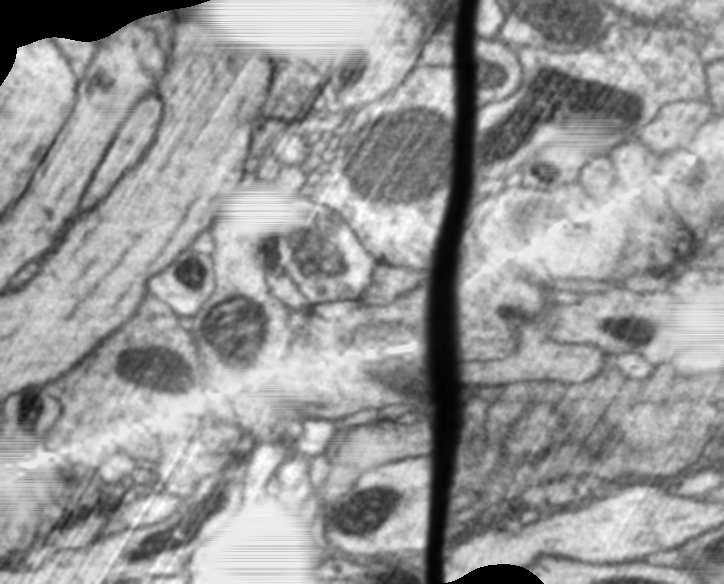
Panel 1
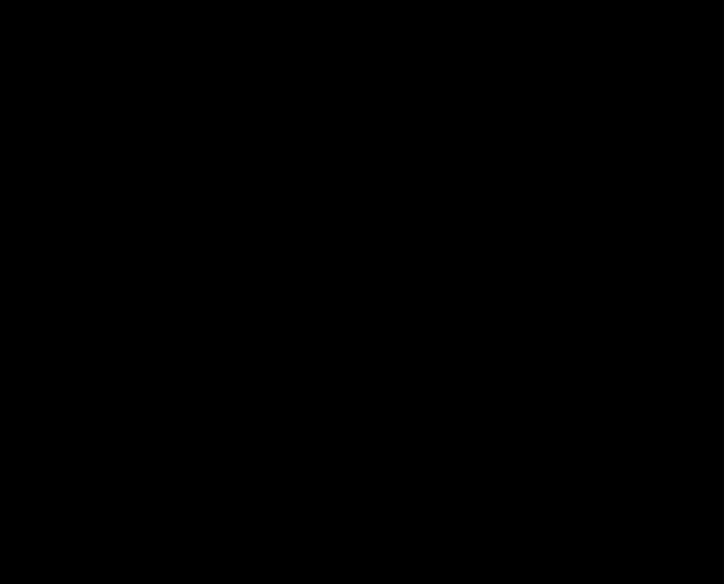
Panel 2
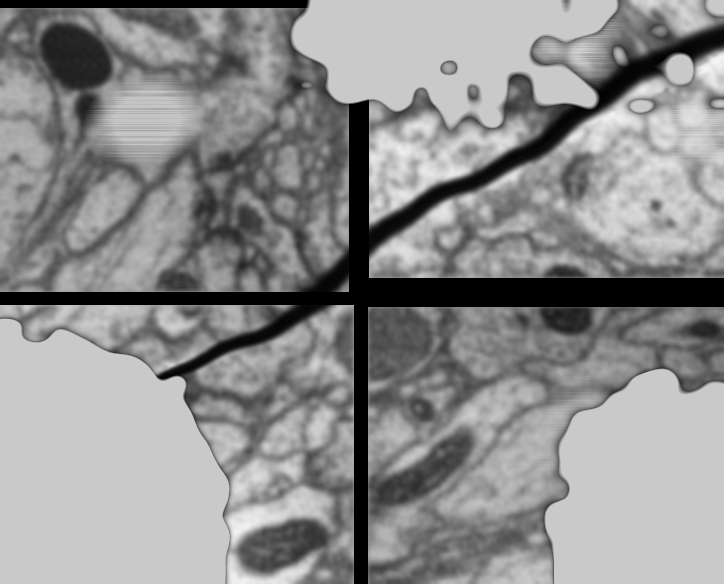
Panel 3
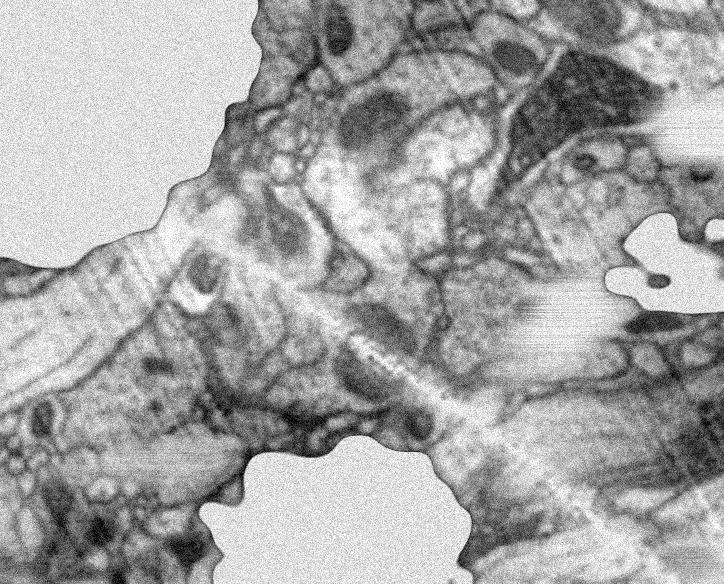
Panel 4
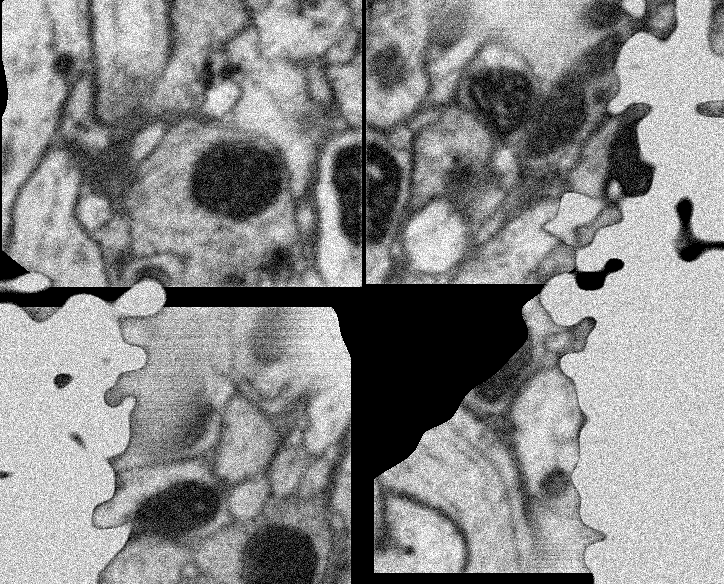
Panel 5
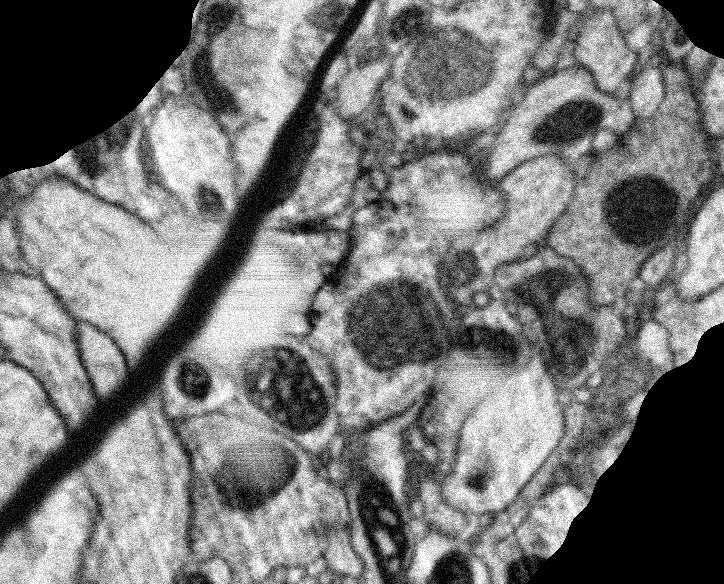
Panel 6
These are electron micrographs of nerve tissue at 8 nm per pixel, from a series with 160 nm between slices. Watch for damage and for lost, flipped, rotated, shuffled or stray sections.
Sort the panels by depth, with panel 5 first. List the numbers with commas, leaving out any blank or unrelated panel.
5, 6, 1, 4, 3

